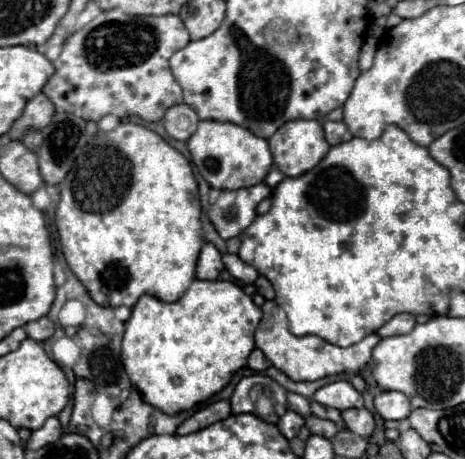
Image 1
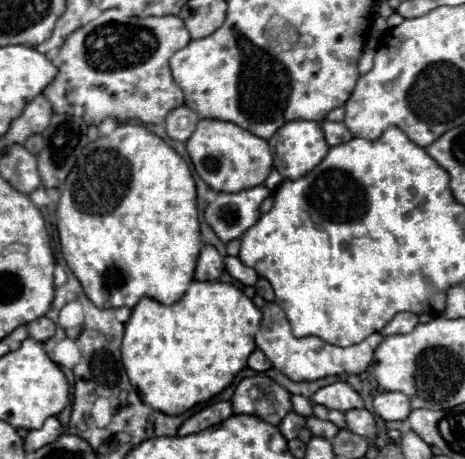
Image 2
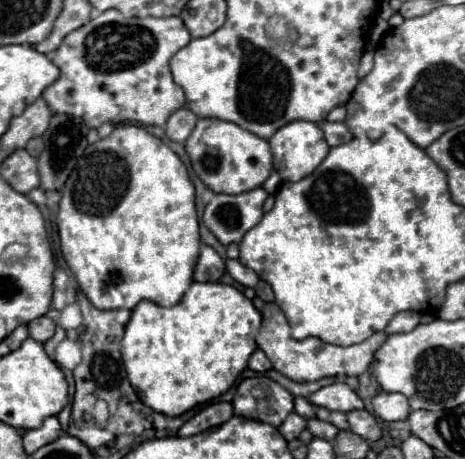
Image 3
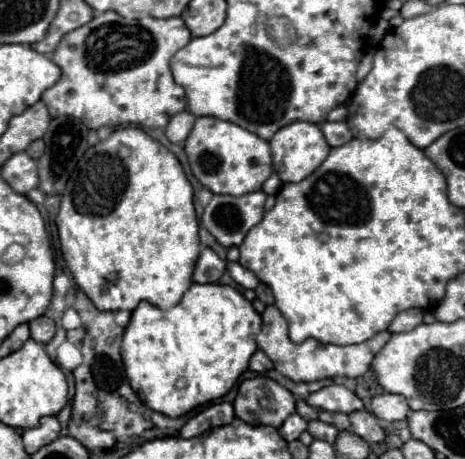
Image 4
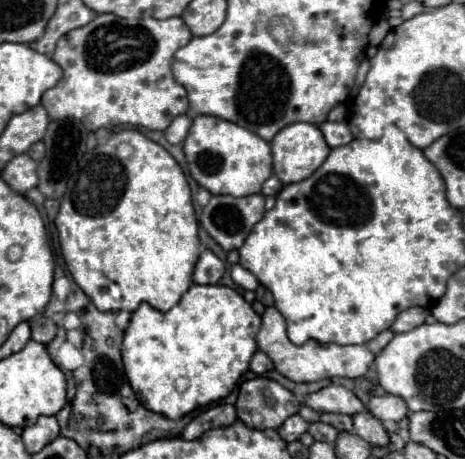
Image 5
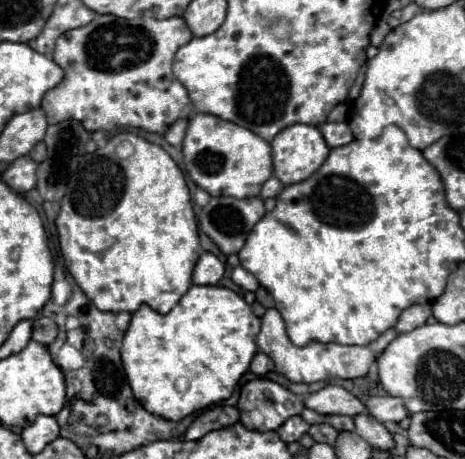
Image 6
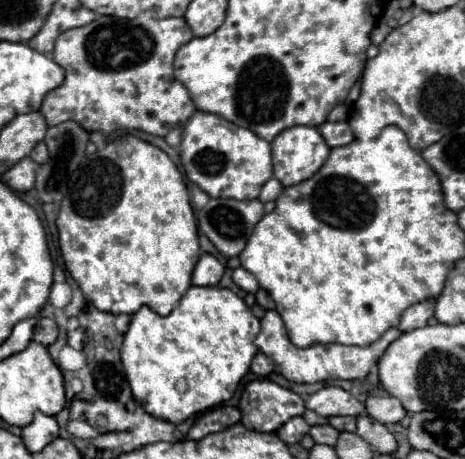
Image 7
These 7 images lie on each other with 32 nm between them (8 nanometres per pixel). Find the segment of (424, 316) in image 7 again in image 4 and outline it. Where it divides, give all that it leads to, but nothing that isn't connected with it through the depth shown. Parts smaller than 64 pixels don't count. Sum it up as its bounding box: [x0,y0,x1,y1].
[388,308,424,332]

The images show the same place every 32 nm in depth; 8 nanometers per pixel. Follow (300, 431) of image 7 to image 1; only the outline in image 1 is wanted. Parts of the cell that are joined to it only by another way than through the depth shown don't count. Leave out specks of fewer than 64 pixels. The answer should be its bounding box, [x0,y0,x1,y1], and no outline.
[278,410,304,440]

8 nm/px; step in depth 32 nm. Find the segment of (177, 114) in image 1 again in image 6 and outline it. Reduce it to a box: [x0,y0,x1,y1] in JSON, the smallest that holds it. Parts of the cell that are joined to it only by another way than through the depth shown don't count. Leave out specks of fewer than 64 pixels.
[166,120,188,146]

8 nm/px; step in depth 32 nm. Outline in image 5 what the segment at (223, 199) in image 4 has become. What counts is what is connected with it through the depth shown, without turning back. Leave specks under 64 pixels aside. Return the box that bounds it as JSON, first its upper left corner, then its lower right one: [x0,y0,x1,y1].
[200,196,264,252]

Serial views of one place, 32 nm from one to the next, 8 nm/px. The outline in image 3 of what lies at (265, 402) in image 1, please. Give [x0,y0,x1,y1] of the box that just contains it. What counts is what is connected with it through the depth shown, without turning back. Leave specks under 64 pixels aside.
[232,376,294,426]

